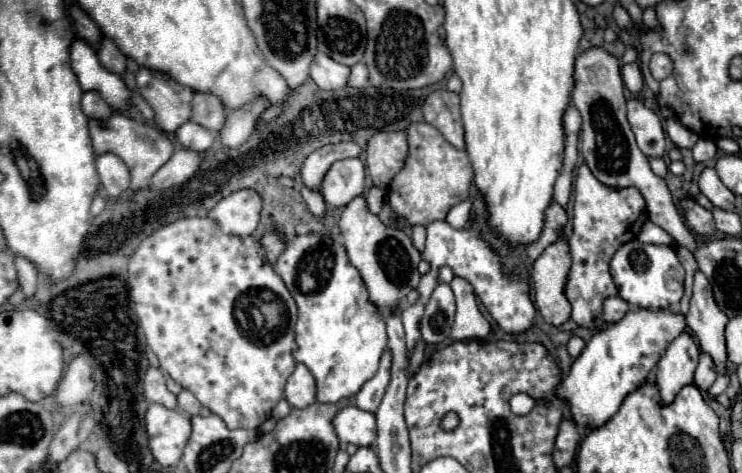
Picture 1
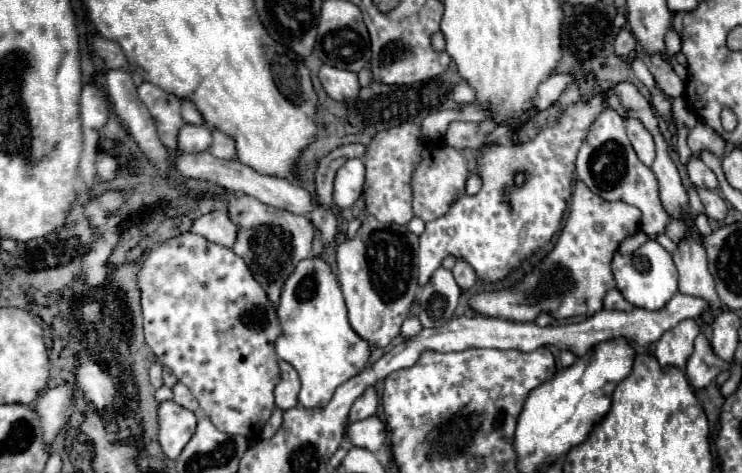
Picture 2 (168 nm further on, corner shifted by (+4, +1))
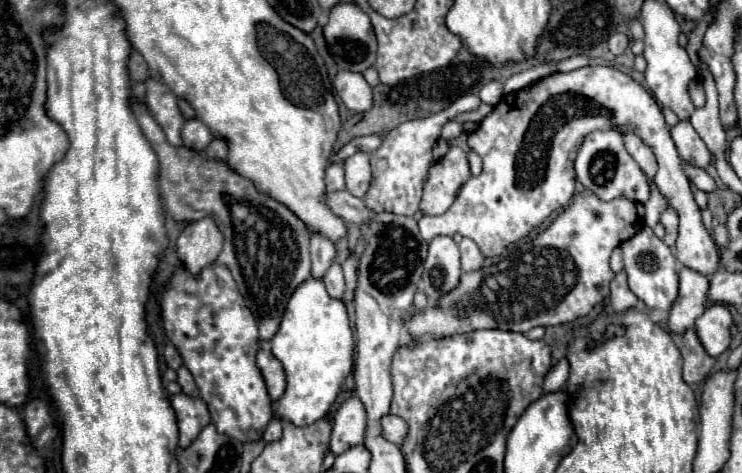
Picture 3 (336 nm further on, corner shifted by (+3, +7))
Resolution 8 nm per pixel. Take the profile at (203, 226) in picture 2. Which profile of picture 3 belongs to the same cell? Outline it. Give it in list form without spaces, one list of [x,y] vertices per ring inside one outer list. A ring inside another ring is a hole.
[[[202,218],[184,228],[184,232],[176,242],[176,252],[182,266],[192,276],[198,276],[202,268],[210,266],[218,258],[222,242],[224,238],[216,228],[216,224],[210,218]]]

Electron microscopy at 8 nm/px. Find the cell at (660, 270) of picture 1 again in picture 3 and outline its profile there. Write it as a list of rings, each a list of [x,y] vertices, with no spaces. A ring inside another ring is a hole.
[[[644,226],[638,234],[622,244],[624,270],[628,272],[630,290],[648,306],[658,310],[670,310],[678,296],[678,262],[672,256],[672,250],[652,232],[652,228]]]

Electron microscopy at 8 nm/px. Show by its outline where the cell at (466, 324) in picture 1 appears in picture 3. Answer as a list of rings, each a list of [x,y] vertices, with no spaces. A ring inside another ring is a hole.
[[[462,238],[462,242],[460,242],[458,246],[460,246],[460,254],[462,254],[462,270],[464,270],[464,272],[476,270],[476,268],[482,266],[484,256],[482,256],[478,244],[474,244],[474,240]]]

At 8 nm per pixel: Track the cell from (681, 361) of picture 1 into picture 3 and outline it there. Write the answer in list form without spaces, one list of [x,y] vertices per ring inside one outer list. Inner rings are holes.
[[[680,266],[680,292],[668,316],[670,332],[680,336],[686,328],[694,328],[696,318],[702,316],[702,312],[706,310],[708,286],[708,276],[702,276],[692,268]]]

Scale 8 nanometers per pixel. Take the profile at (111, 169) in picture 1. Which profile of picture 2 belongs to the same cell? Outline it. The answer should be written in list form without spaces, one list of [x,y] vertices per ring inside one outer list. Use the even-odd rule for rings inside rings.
[[[99,152],[97,154],[97,176],[99,176],[99,180],[113,182],[117,178],[117,174],[119,174],[119,166],[117,166],[115,158],[111,158],[105,152]]]

